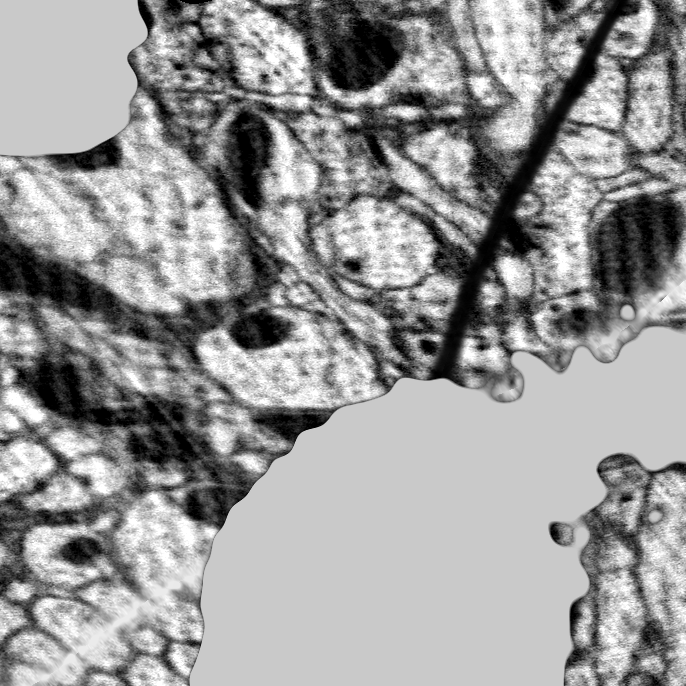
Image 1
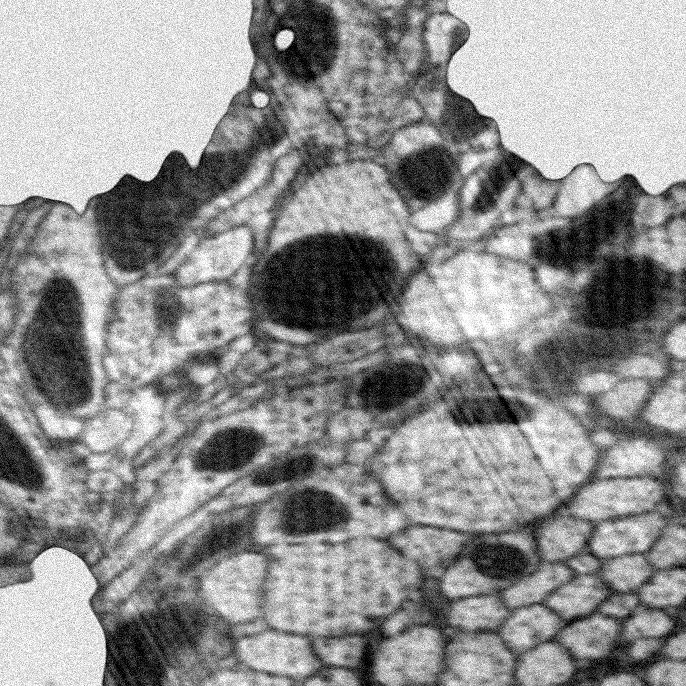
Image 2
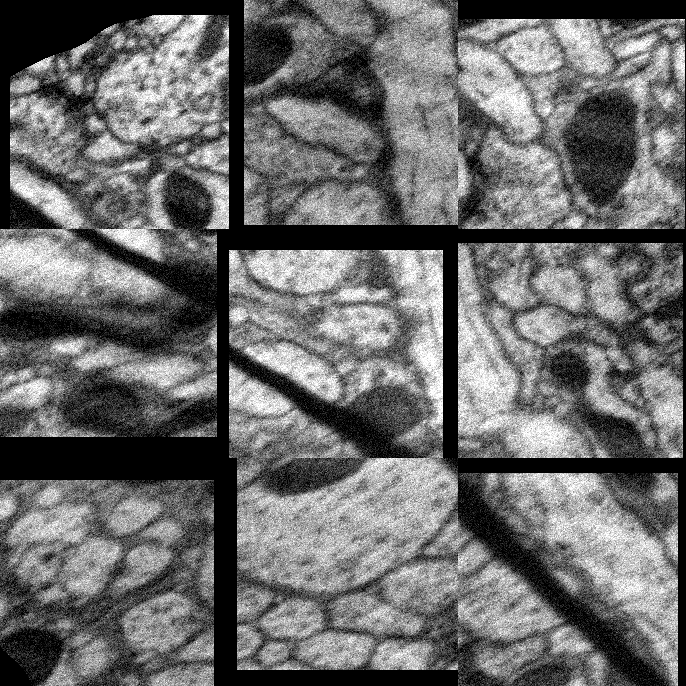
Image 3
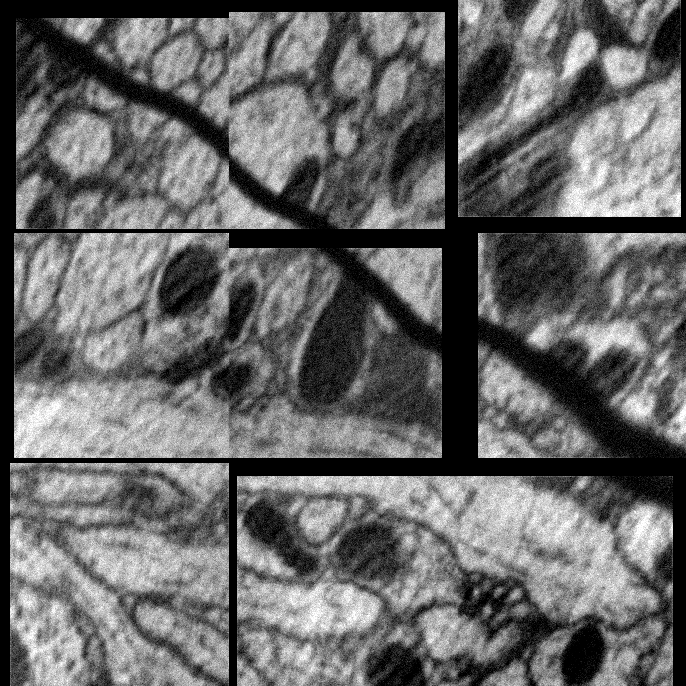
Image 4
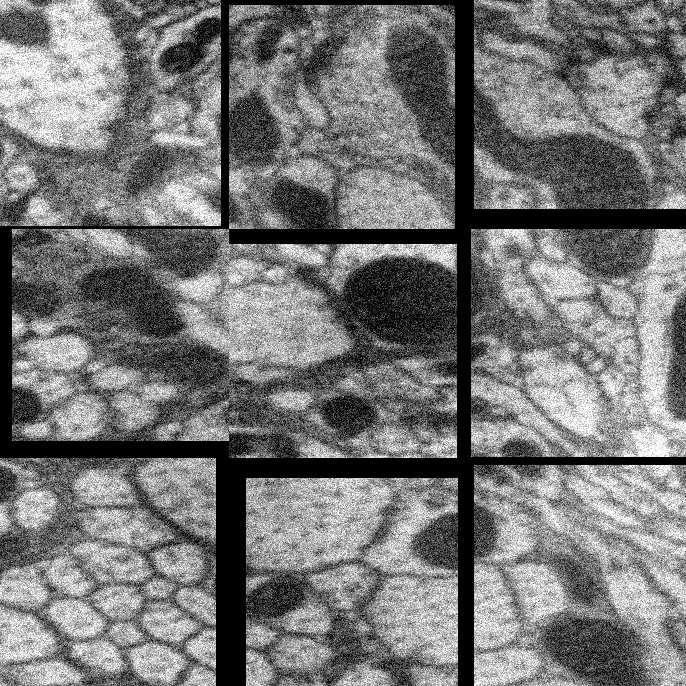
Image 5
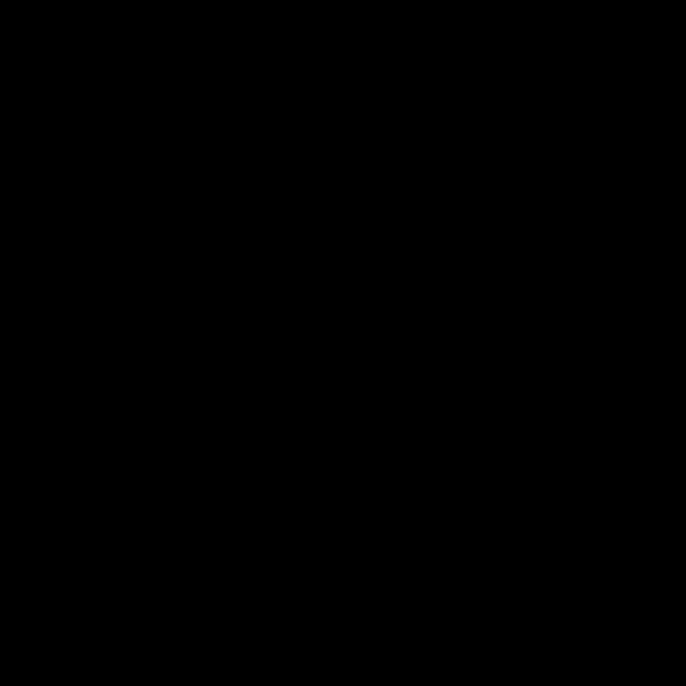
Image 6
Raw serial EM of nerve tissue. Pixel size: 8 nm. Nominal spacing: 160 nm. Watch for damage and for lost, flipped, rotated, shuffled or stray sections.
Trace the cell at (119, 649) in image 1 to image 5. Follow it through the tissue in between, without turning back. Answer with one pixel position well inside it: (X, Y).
(121, 602)

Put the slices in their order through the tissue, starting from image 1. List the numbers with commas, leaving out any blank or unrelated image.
1, 3, 4, 5, 2

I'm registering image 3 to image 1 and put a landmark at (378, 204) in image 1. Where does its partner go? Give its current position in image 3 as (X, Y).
(323, 175)

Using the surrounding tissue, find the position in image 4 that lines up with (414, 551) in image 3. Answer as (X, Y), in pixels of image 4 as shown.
(216, 188)

